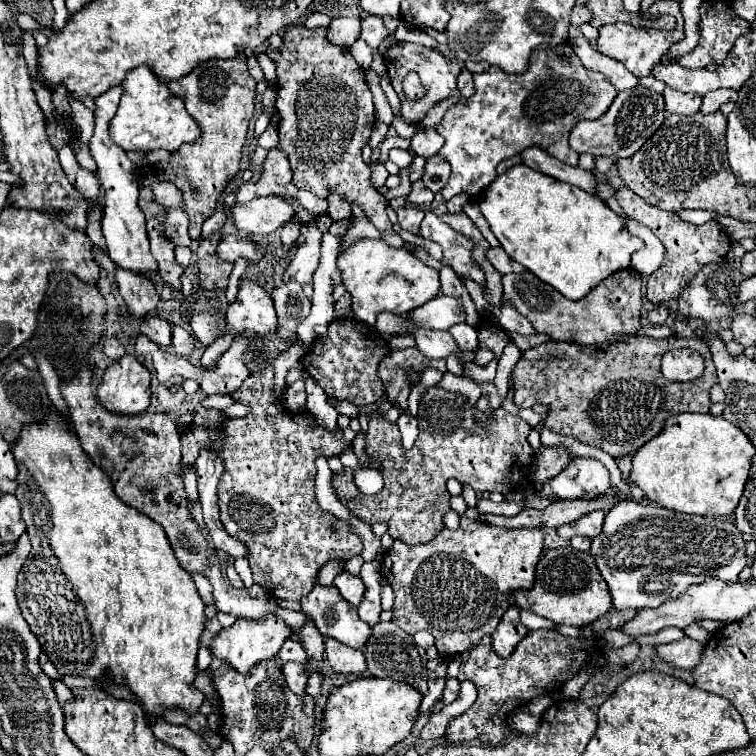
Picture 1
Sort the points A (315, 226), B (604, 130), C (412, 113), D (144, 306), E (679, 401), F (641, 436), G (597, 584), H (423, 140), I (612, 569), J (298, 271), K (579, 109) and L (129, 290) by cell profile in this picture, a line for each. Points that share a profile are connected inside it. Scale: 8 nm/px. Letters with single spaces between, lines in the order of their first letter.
A J
B
C
D L
E F
G
H
I
K

